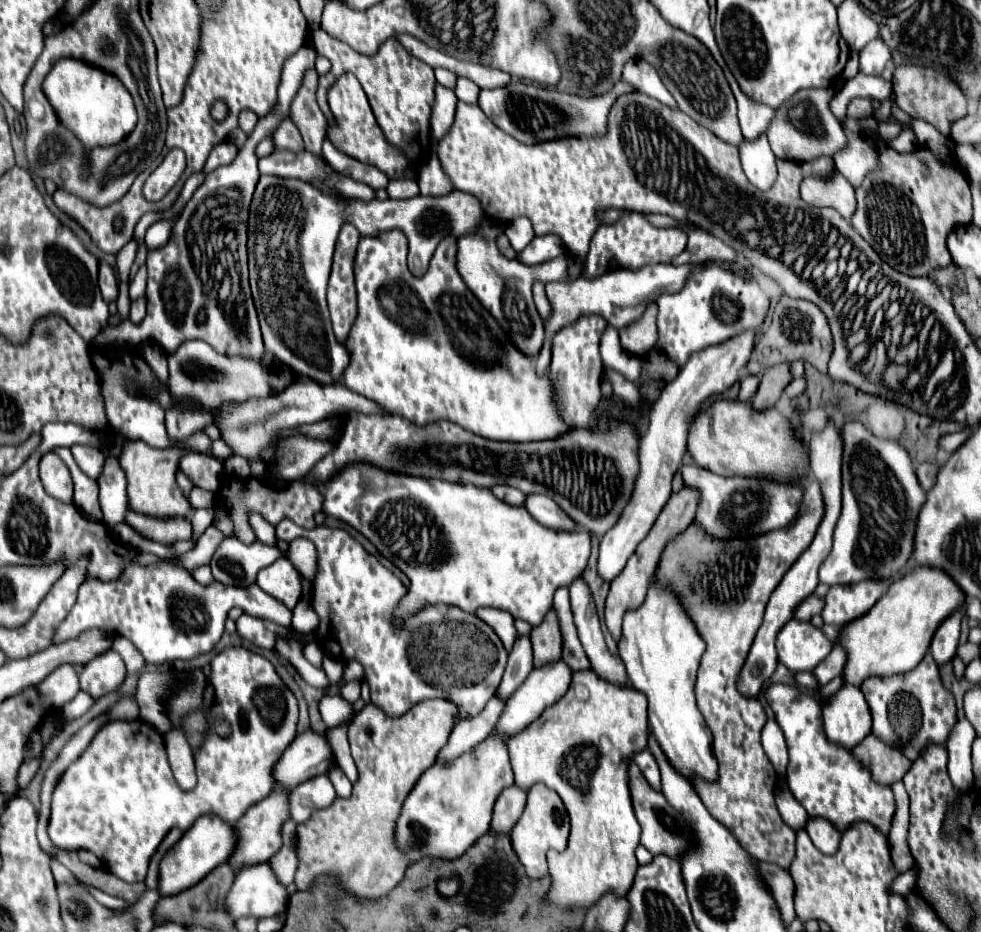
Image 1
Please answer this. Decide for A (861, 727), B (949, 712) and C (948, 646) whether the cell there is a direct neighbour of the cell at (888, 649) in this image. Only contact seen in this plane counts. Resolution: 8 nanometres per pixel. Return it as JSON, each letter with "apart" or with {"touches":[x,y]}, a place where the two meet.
{"A":{"touches":[852,684]},"B":{"touches":[894,673]},"C":{"touches":[940,624]}}

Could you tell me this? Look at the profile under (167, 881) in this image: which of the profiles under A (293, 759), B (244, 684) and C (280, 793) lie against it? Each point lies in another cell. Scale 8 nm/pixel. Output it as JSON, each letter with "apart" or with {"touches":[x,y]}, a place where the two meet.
{"A":"apart","B":{"touches":[214,815]},"C":{"touches":[235,845]}}

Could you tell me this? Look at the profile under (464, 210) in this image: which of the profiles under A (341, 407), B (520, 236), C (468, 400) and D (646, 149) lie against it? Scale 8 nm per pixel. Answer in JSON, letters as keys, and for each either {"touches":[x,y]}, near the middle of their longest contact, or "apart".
{"A":{"touches":[317,380]},"B":"apart","C":{"touches":[431,257]},"D":{"touches":[475,198]}}

